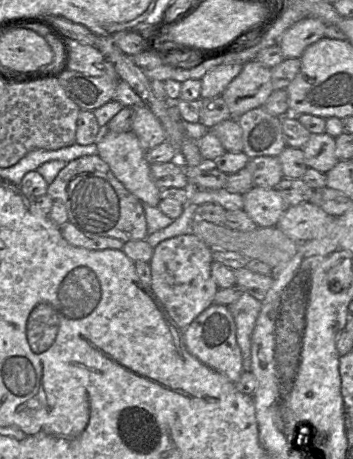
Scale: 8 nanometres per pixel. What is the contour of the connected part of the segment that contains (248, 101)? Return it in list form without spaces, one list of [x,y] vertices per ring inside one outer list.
[[[254,60],[243,65],[242,71],[230,82],[221,96],[229,108],[232,118],[238,118],[249,110],[262,107],[273,91],[270,68]]]

